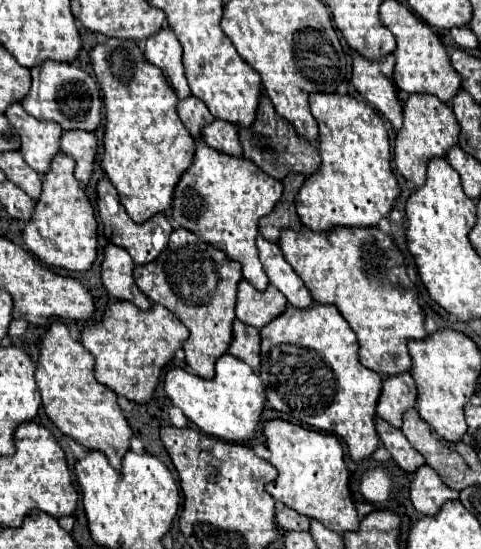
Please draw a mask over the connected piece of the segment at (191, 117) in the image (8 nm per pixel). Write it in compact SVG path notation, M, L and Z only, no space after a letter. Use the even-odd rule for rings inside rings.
M187 96L185 100L179 100L177 112L179 112L179 118L183 120L183 124L187 126L187 130L193 136L197 136L201 132L201 128L213 120L213 116L209 114L209 108L205 106L205 102L201 102L195 96Z

